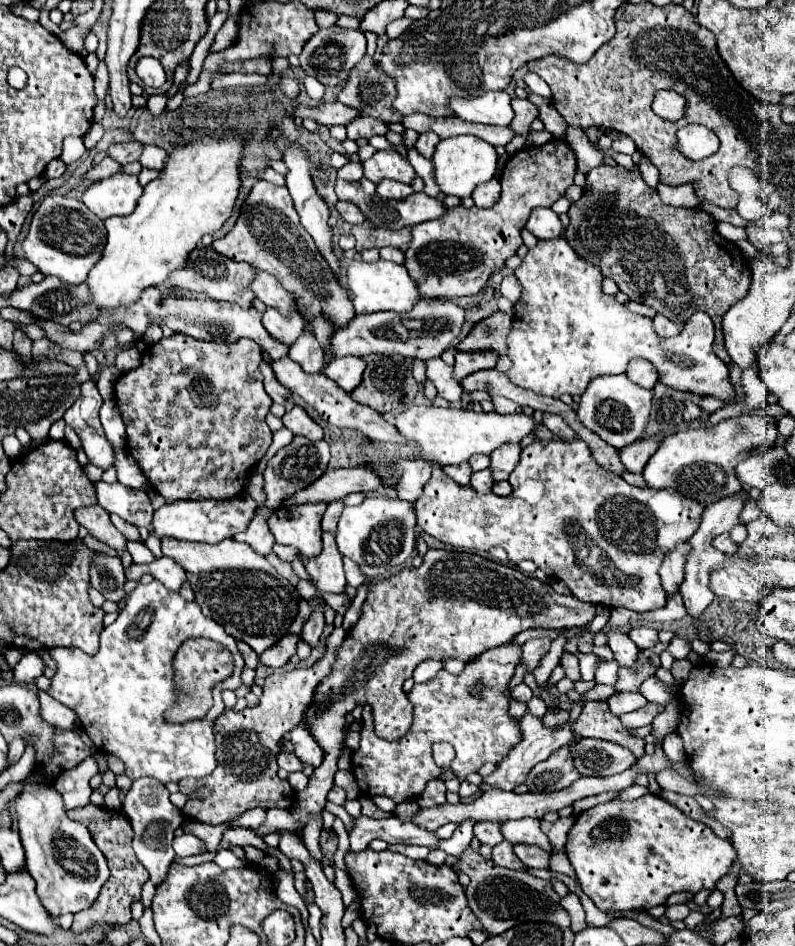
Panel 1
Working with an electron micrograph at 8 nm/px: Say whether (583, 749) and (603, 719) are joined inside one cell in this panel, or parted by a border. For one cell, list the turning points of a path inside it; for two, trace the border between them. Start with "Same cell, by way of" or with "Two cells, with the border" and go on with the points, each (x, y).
Two cells, with the border (578, 738), (597, 738), (598, 740), (619, 744), (624, 748), (628, 748), (637, 759)

